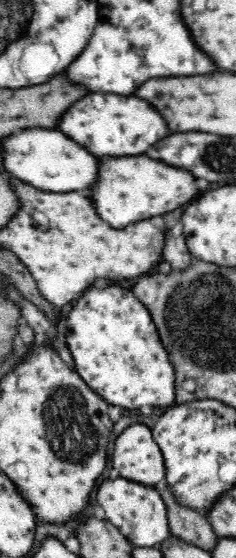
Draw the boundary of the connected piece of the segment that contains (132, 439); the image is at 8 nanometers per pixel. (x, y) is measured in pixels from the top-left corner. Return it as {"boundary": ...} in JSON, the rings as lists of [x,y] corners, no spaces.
{"boundary":[[[144,425],[130,426],[118,436],[112,462],[126,480],[150,487],[165,480],[163,454]]]}

